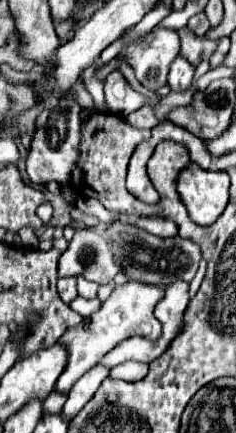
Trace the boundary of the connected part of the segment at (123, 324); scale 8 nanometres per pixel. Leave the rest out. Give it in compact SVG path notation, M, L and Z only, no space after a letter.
M128 281L122 287L114 287L112 295L102 303L100 311L94 313L92 317L88 317L84 321L84 325L80 323L78 327L68 329L62 337L60 337L60 345L66 349L68 353L68 363L62 371L62 375L56 381L56 391L66 395L72 385L88 371L92 369L96 363L100 363L100 359L112 351L112 347L116 347L118 341L130 337L130 335L142 335L150 341L156 341L162 335L162 323L154 317L154 307L156 303L164 297L164 289L162 287L152 287L146 283L136 283L136 281Z

